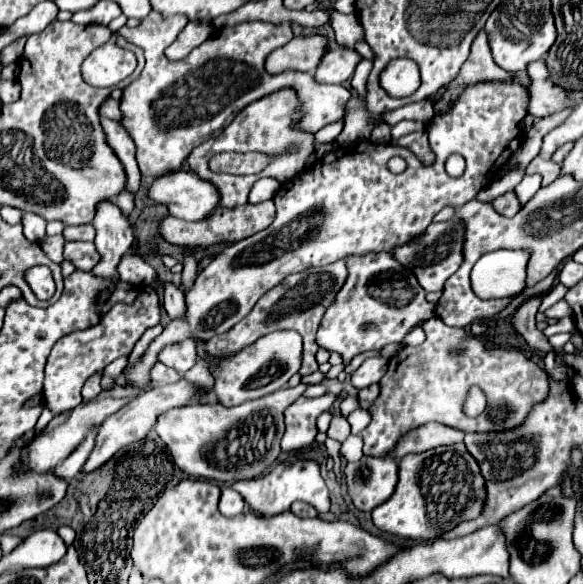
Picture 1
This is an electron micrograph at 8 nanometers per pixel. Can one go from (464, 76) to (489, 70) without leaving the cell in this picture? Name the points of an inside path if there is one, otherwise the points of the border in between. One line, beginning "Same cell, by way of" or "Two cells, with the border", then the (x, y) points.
Same cell, by way of (476, 74)

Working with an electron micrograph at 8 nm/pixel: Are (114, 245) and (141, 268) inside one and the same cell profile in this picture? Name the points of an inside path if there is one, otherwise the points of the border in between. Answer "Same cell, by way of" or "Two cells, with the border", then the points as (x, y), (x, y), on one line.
Two cells, with the border (118, 280), (118, 274), (116, 274), (116, 264), (119, 264), (120, 256), (125, 255), (125, 253), (128, 253), (131, 250)

